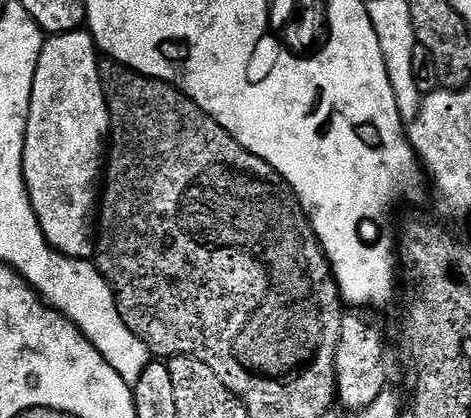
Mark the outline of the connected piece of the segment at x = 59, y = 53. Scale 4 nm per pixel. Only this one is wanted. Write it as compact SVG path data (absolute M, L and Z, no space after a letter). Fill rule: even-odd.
M89 31L51 35L42 45L40 62L36 62L36 78L32 82L24 138L24 182L32 210L40 222L40 230L57 252L77 260L90 260L96 252L96 205L100 200L98 183L104 172L104 149L110 134L110 115L98 73L99 63L98 46Z

